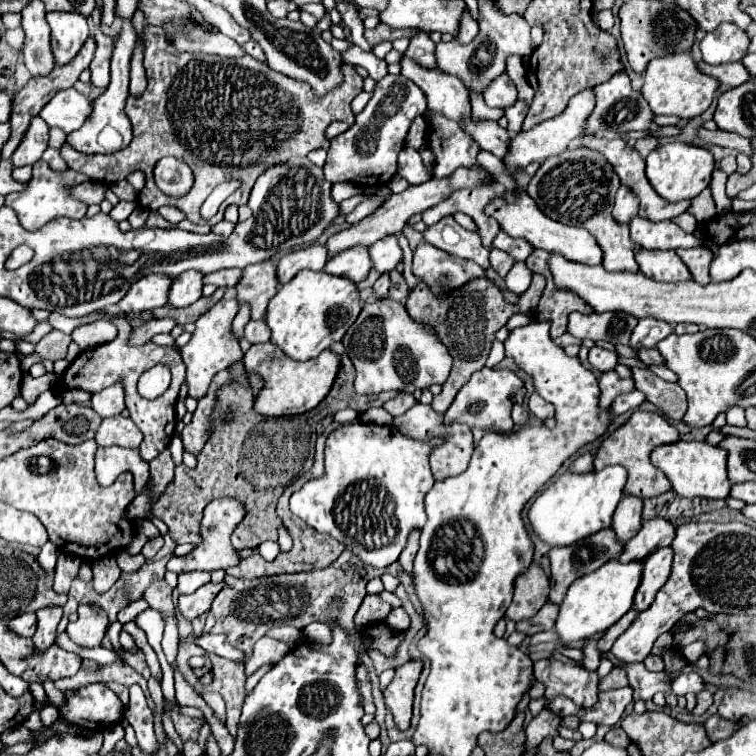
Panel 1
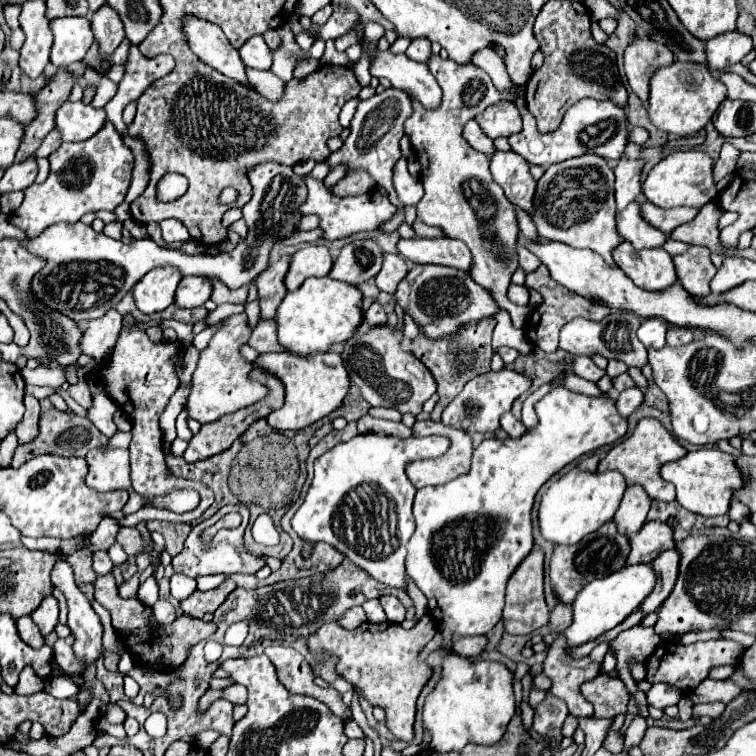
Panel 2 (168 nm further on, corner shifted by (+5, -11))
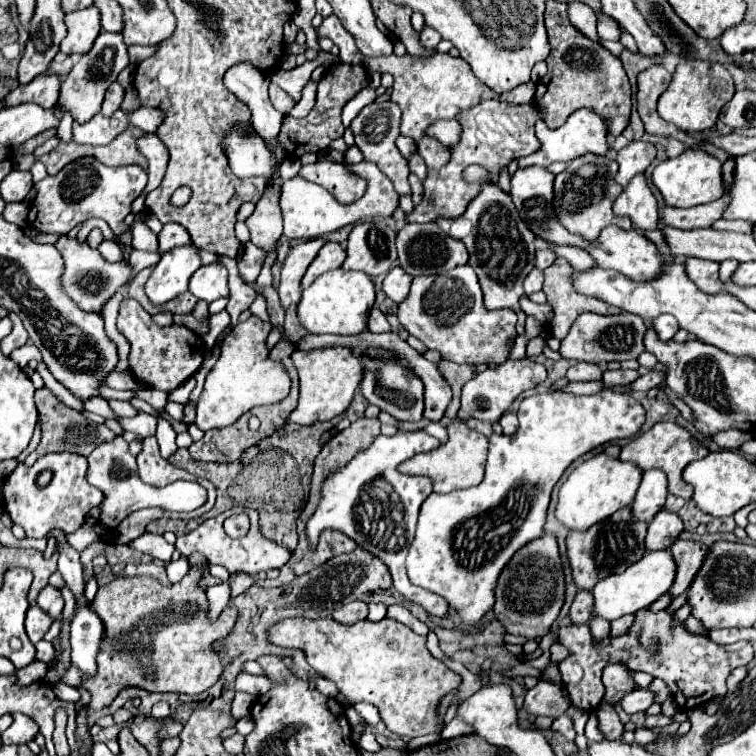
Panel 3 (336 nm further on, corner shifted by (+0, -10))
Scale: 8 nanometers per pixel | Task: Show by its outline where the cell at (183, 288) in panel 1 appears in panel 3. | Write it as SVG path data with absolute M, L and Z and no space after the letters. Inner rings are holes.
M211 263L211 265L199 267L199 271L195 271L195 275L189 281L189 291L197 299L203 299L207 303L211 303L219 297L227 297L229 285L227 285L225 265Z

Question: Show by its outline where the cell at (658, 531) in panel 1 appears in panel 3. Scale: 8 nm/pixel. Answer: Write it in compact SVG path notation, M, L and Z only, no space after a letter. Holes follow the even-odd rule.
M659 511L655 519L649 523L645 547L649 551L655 549L667 549L683 531L683 523L679 515L673 515L673 511Z

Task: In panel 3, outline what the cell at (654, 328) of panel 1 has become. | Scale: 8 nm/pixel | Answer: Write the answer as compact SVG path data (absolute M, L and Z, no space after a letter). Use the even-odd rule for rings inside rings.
M661 315L661 317L653 319L653 327L661 341L669 341L679 331L679 323L673 315Z

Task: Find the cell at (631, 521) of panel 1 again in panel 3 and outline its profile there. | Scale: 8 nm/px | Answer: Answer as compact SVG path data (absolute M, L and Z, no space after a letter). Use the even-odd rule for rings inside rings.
M649 469L643 473L643 481L633 501L633 515L639 521L651 521L665 505L667 499L667 475L661 469Z

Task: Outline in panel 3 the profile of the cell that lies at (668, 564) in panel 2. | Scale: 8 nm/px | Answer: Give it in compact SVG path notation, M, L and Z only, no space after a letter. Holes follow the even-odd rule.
M677 539L671 547L671 553L677 563L677 577L675 577L675 583L669 589L669 593L673 597L677 597L681 593L687 593L689 583L693 583L697 571L701 569L701 563L705 561L705 555L709 555L709 547L703 543L697 543L697 541Z

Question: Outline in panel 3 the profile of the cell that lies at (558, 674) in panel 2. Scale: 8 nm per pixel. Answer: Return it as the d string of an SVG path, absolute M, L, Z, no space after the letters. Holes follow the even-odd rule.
M651 609L637 611L633 625L627 635L605 637L597 641L589 625L567 625L559 627L559 643L571 649L571 657L559 663L561 683L569 693L573 705L583 711L593 711L601 705L603 683L601 673L607 665L619 663L631 671L643 671L653 677L663 679L673 695L673 701L681 711L691 711L703 707L703 703L727 695L727 675L741 665L747 665L753 659L753 647L749 641L737 641L733 645L717 645L707 635L697 635L685 629L683 623L675 621L675 611L663 609L653 613Z

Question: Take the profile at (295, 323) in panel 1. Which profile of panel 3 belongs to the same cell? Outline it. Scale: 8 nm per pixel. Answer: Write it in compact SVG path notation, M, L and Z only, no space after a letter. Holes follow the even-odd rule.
M335 269L331 273L323 273L309 289L303 291L299 301L299 321L301 325L313 333L337 333L337 335L359 335L367 329L369 309L375 303L375 285L373 277L357 271L347 273L343 269Z

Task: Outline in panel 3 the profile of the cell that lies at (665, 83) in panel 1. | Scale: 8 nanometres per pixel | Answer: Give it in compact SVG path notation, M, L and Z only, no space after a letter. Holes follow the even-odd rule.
M681 59L673 81L669 83L667 91L659 97L657 111L665 121L677 125L683 131L705 131L715 125L721 109L731 101L733 93L733 77L725 65L699 59Z

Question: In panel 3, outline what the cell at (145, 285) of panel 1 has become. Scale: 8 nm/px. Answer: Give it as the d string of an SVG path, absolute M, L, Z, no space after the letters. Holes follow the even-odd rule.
M193 245L175 247L163 253L153 269L153 275L145 285L147 297L155 305L163 305L169 299L175 299L177 295L187 291L189 279L199 267L201 267L199 249Z

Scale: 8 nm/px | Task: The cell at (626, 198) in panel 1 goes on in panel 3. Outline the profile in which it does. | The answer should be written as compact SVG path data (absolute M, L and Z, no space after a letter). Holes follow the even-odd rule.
M631 141L627 147L623 147L617 153L617 163L619 163L619 173L617 173L617 183L625 187L637 173L643 173L651 161L655 159L655 145L645 143L645 141Z

